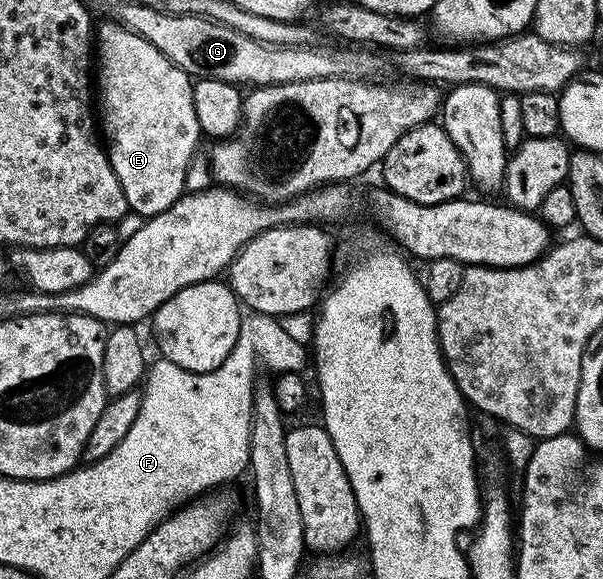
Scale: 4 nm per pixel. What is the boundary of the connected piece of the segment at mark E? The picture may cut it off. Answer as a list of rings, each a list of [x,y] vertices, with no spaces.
[[[105,20],[102,23],[102,26],[98,25],[95,30],[95,98],[99,103],[99,126],[100,129],[101,126],[105,129],[106,139],[104,138],[104,141],[107,143],[109,162],[112,164],[115,176],[123,188],[123,196],[127,196],[127,204],[130,211],[134,214],[152,216],[163,212],[167,208],[171,208],[171,204],[175,204],[175,200],[186,193],[185,177],[189,171],[189,164],[198,153],[197,141],[202,141],[203,138],[199,128],[199,120],[195,120],[195,104],[193,103],[194,79],[190,78],[187,72],[183,72],[175,64],[171,64],[171,60],[167,60],[167,56],[163,56],[163,52],[159,52],[159,48],[155,48],[155,44],[143,40],[143,36],[131,32],[125,26],[121,26],[118,22],[112,20]]]

